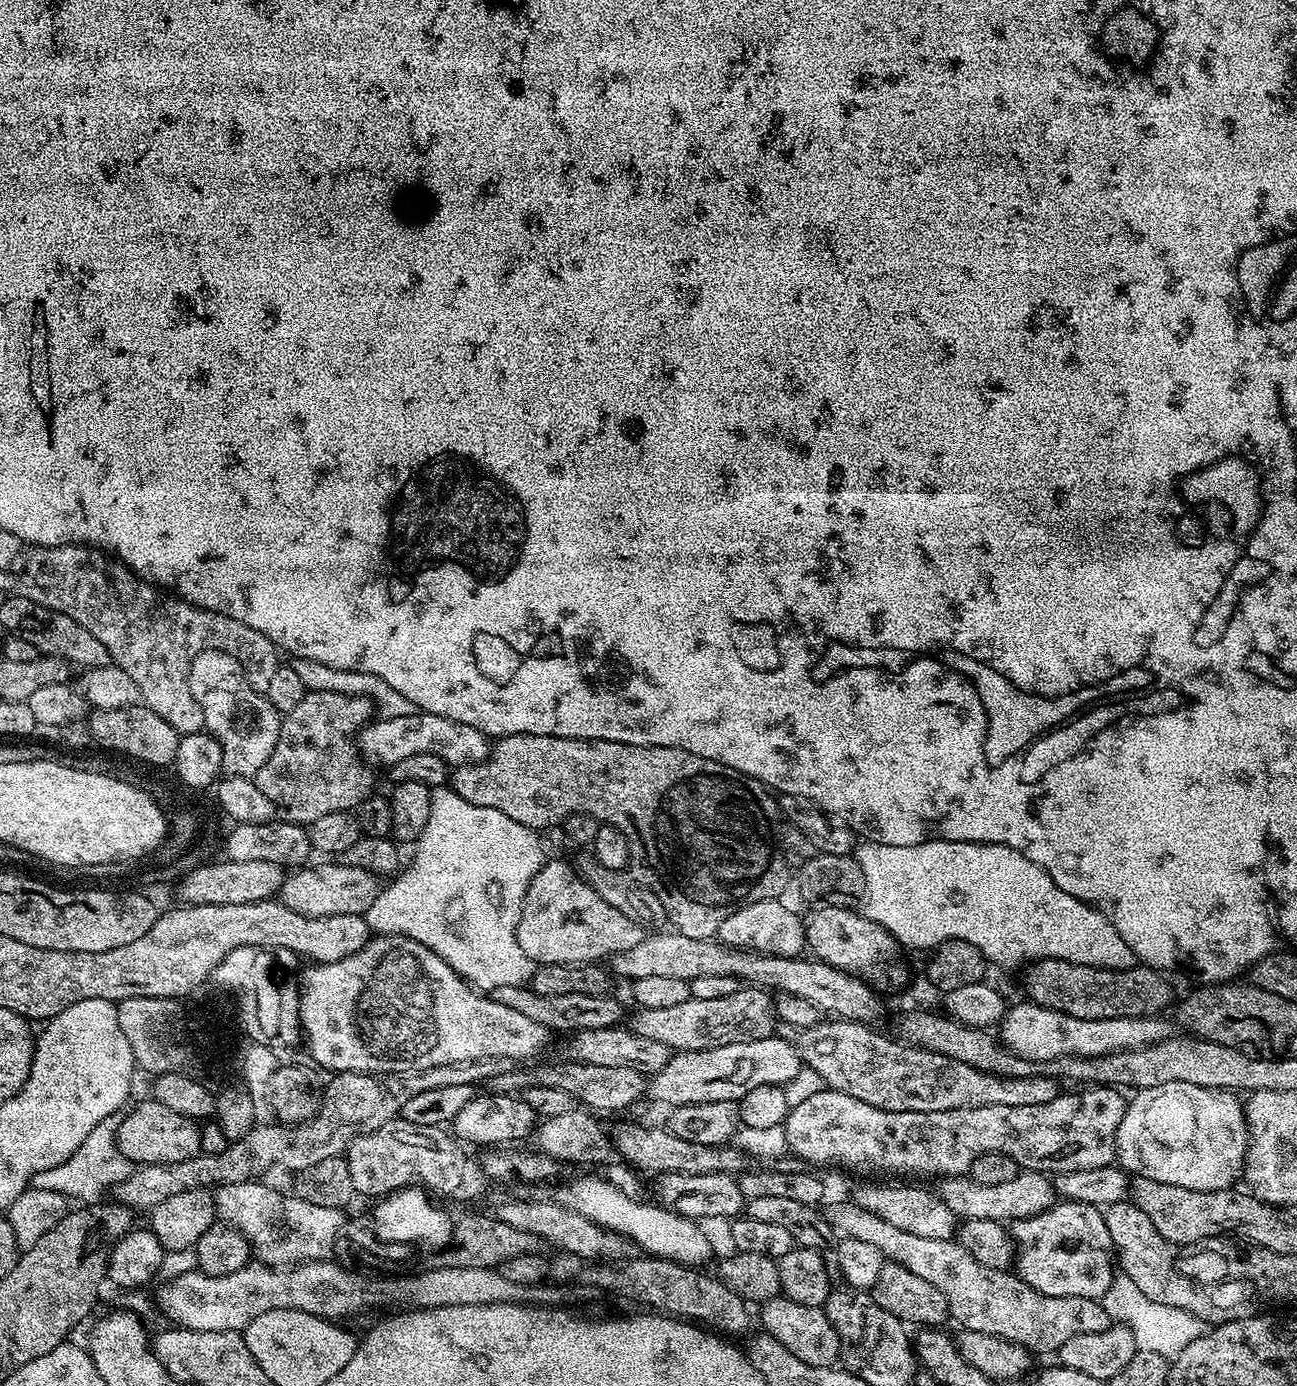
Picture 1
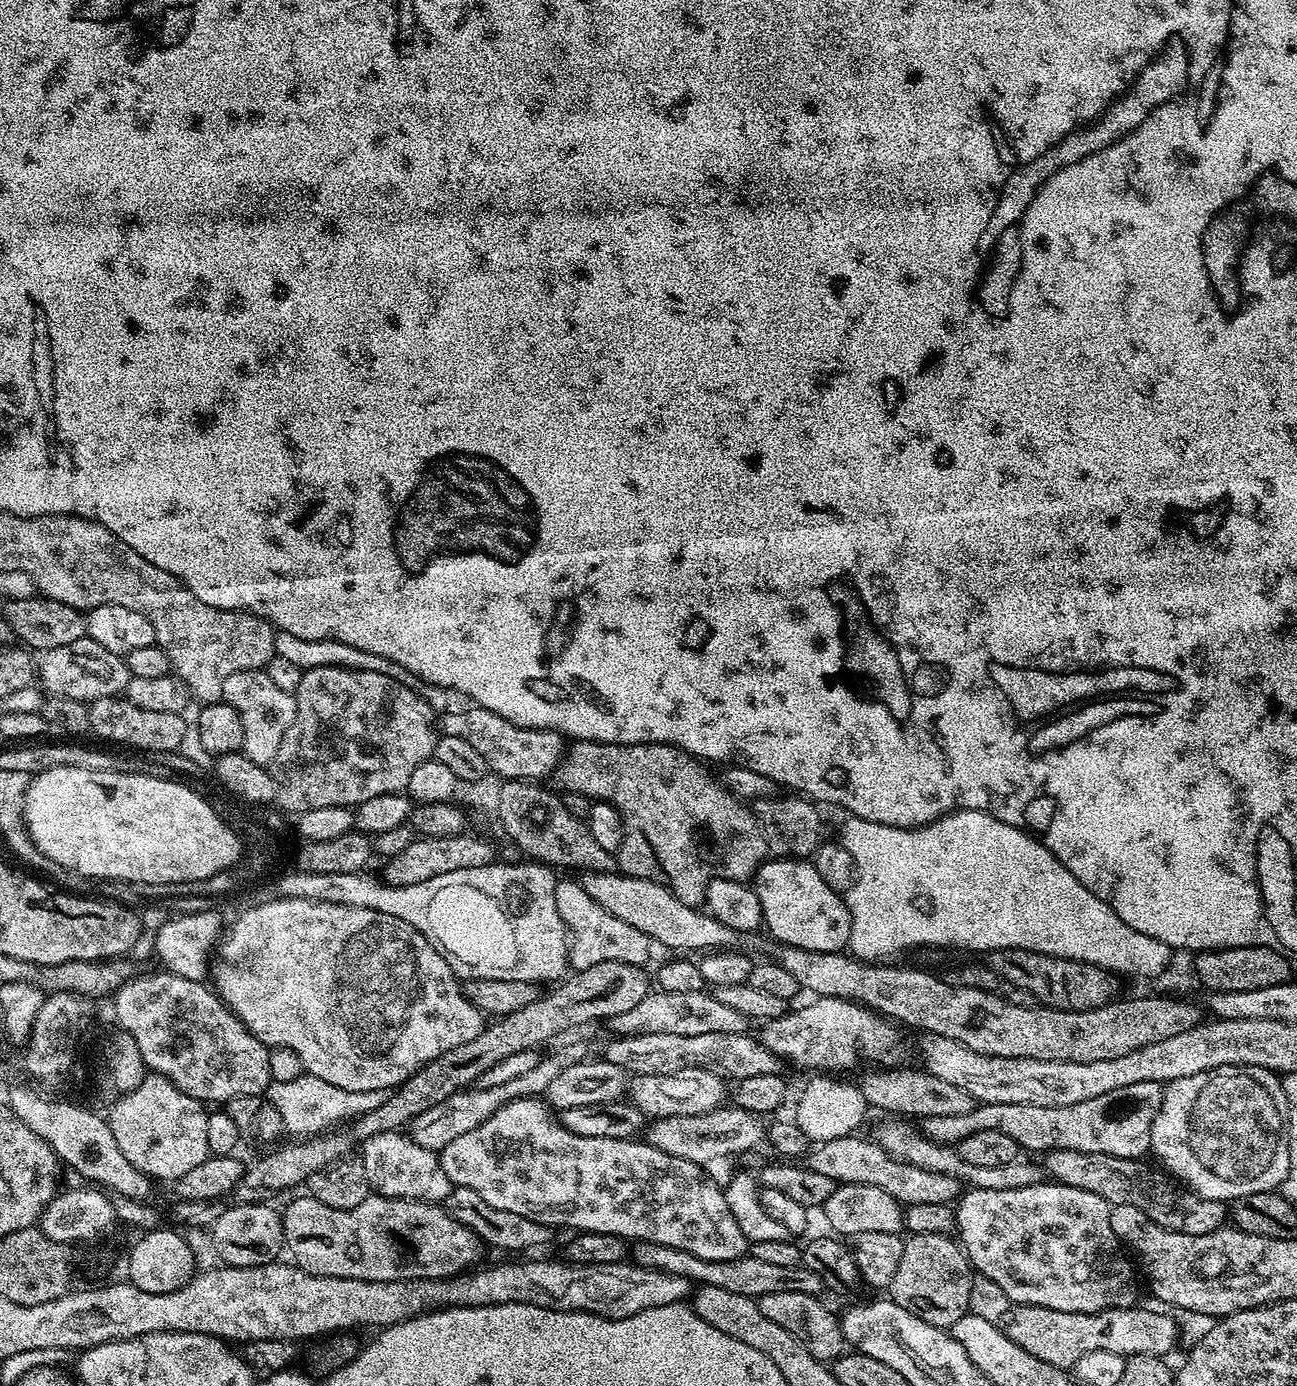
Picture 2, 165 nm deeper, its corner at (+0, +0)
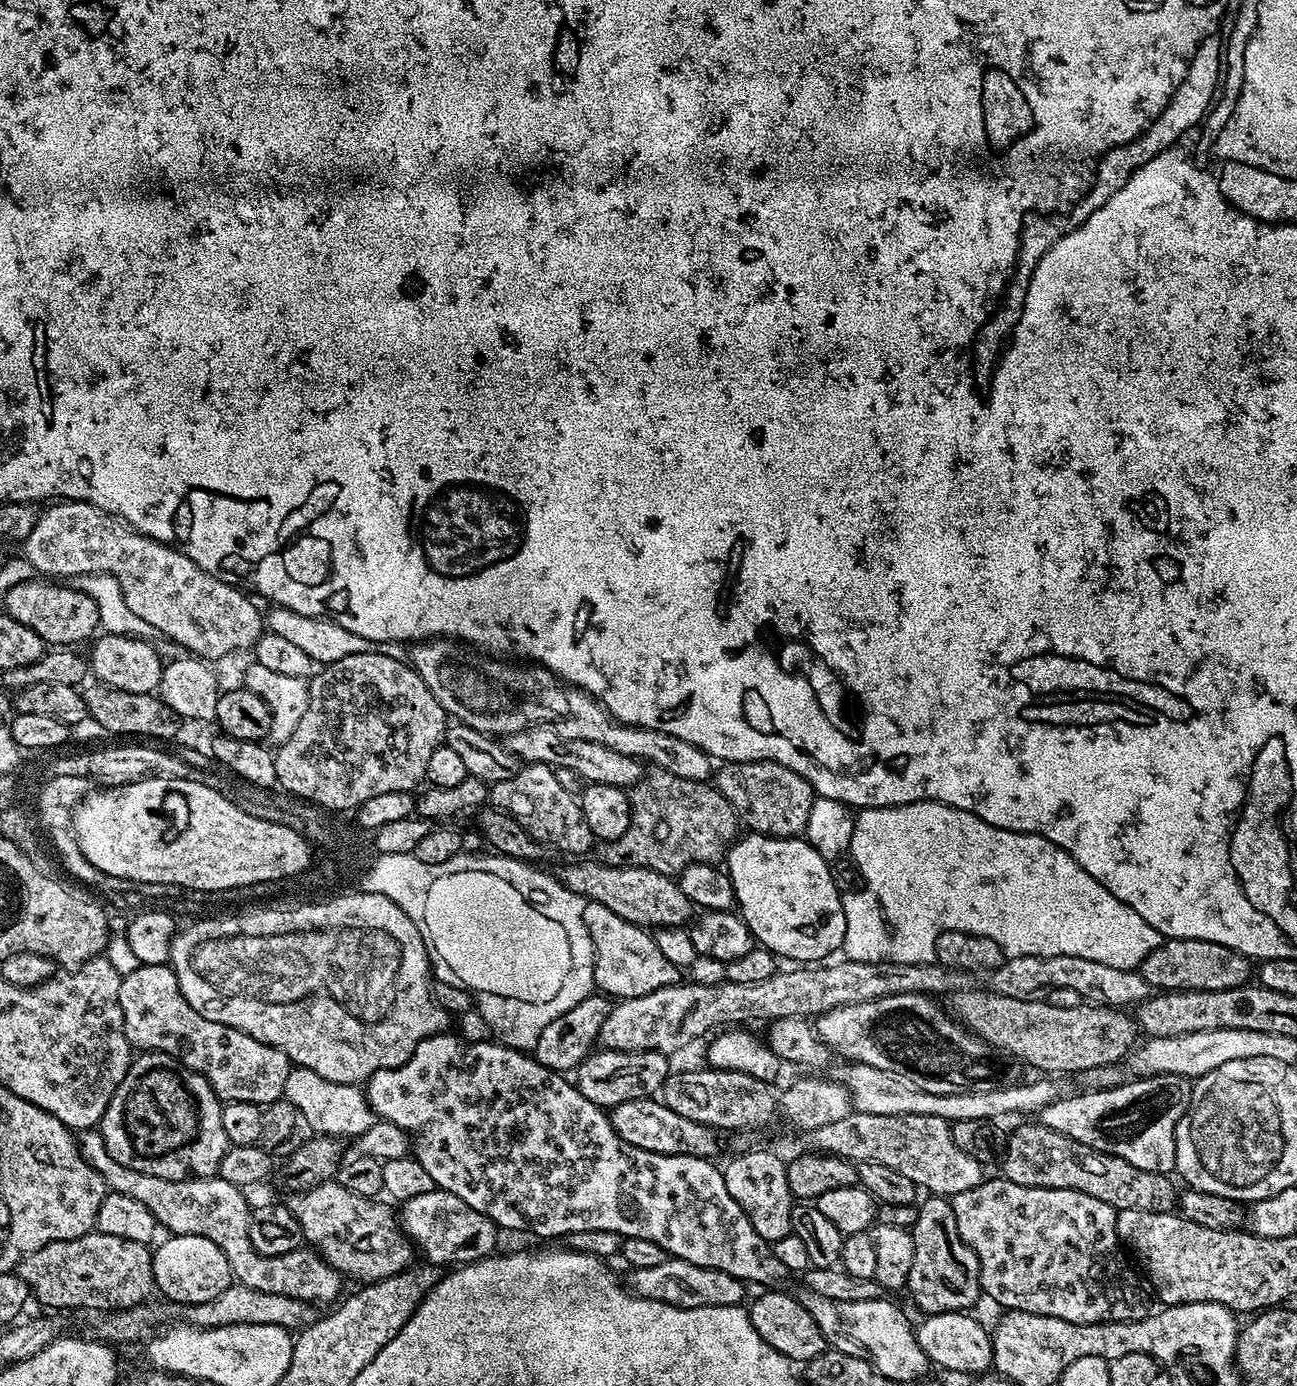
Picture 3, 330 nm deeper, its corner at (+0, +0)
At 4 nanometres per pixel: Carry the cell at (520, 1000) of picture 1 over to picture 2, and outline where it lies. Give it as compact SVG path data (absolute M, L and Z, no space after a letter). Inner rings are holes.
M649 990L642 1002L630 1006L622 1014L614 1014L606 1021L606 1027L617 1037L642 1034L718 1034L719 1032L743 1032L746 1019L738 1010L718 1002L711 991L685 990L679 994Z

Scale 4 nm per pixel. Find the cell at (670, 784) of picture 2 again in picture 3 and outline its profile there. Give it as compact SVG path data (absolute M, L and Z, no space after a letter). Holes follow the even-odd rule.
M653 767L630 789L630 830L617 840L599 845L602 864L623 868L649 868L675 877L691 864L716 864L737 839L738 817L734 806L711 783L687 780Z

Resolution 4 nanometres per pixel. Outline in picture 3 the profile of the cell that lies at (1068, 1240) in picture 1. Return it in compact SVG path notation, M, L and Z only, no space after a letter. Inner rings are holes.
M985 1178L981 1184L974 1186L970 1190L962 1190L962 1194L954 1194L951 1196L952 1209L954 1210L954 1218L958 1222L958 1234L962 1234L962 1242L966 1242L966 1246L970 1246L970 1250L974 1250L974 1254L978 1258L978 1266L980 1267L980 1291L985 1297L989 1296L996 1304L1001 1304L1001 1309L1011 1310L1013 1312L1029 1312L1030 1314L1042 1314L1050 1318L1062 1318L1066 1322L1074 1322L1075 1324L1113 1324L1114 1322L1126 1322L1127 1320L1141 1320L1150 1315L1150 1307L1148 1308L1148 1296L1150 1300L1150 1292L1146 1287L1145 1281L1136 1277L1136 1272L1132 1269L1130 1261L1124 1257L1122 1241L1118 1233L1116 1233L1116 1214L1117 1209L1111 1208L1106 1202L1098 1202L1098 1198L1090 1198L1090 1194L1082 1194L1078 1190L1066 1190L1065 1188L1031 1188L1030 1186L1018 1186L1018 1182L1010 1182L1003 1178Z

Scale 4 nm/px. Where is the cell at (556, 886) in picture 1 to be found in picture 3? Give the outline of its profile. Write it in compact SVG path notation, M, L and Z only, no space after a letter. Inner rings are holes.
M591 902L585 903L584 921L596 951L594 985L603 995L629 1000L681 983L681 969L676 968L674 962L669 962L662 955L662 950L658 950L658 942L651 931L626 922L626 918L618 918L618 914L614 914L614 910L606 910L606 906Z

